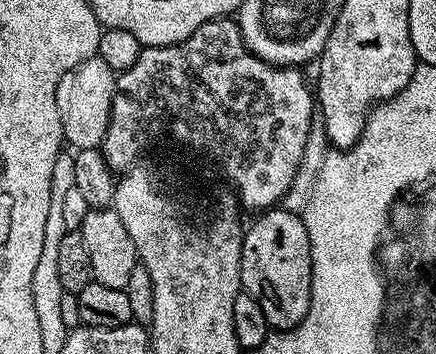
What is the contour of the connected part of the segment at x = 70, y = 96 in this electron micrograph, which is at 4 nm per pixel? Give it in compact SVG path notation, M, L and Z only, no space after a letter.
M97 56L87 58L82 64L70 68L70 72L66 72L66 76L62 76L62 80L58 80L58 92L56 93L58 116L62 119L62 132L64 133L65 143L69 147L72 145L71 149L73 151L103 147L106 128L110 124L110 112L114 104L116 75L117 71L112 70L110 64L106 64L106 60L102 60Z

